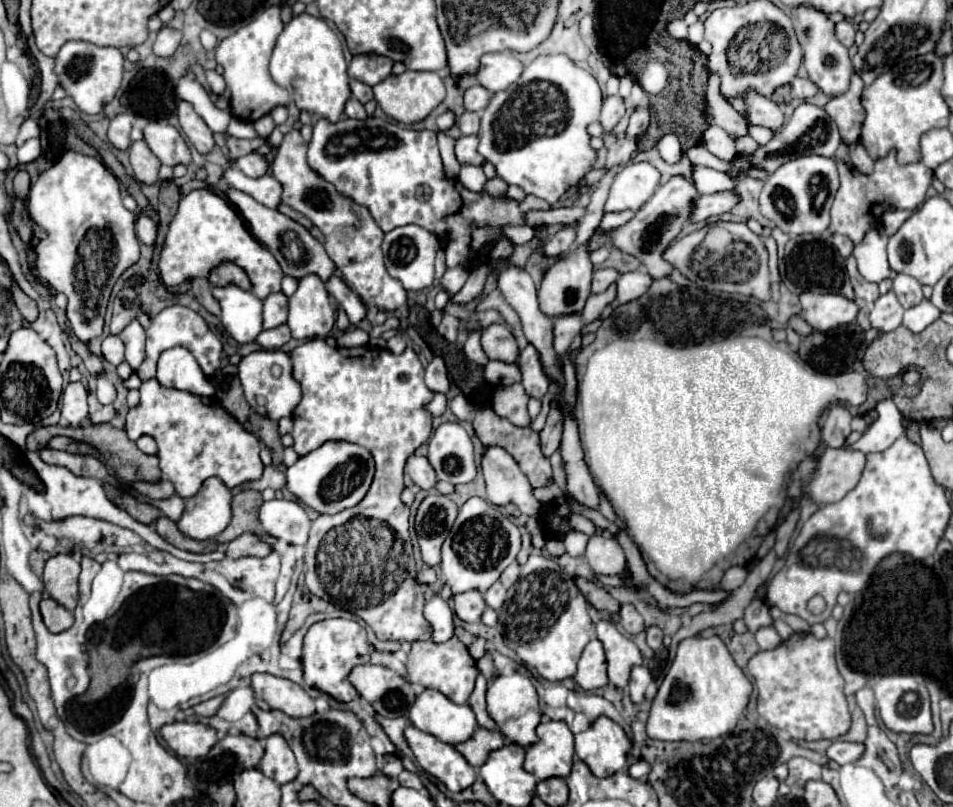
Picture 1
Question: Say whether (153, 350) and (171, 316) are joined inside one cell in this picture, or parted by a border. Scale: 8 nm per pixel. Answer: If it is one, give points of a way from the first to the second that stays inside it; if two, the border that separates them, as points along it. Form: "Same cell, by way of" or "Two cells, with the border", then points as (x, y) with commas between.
Same cell, by way of (164, 333)

